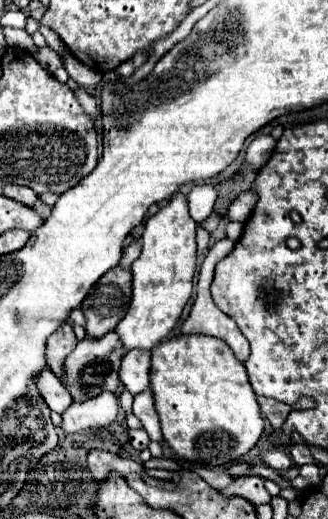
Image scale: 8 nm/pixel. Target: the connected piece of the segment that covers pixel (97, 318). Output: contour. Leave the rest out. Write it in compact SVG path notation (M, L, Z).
M134 240L130 246L126 246L122 260L116 268L108 270L88 292L86 300L82 302L82 312L86 316L86 338L102 338L104 334L112 332L114 326L118 324L118 320L122 320L122 316L126 314L126 308L130 306L130 292L132 292L132 272L130 266L132 262L140 256L140 242Z

